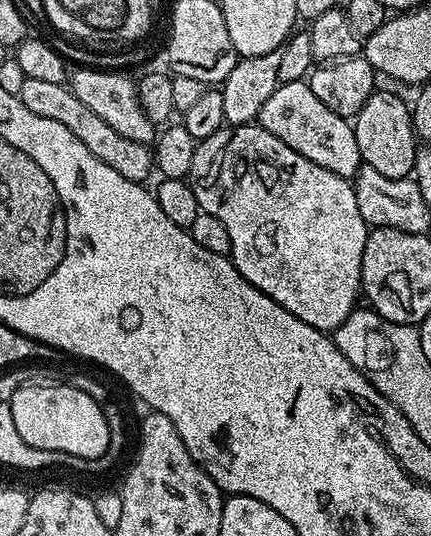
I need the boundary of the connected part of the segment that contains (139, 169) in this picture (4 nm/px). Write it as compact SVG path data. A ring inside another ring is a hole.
M26 77L24 87L20 87L16 96L22 100L24 107L28 107L28 111L33 111L44 119L56 119L56 123L68 127L68 131L72 131L72 135L76 135L76 139L80 139L80 143L84 143L84 147L88 147L88 151L96 155L100 163L108 163L108 167L112 167L112 171L119 175L124 175L124 179L146 183L149 182L150 173L155 172L154 154L147 142L127 139L120 135L120 131L112 131L112 127L108 127L108 123L104 123L96 111L84 107L84 103L80 103L80 99L76 99L74 92L66 85Z

